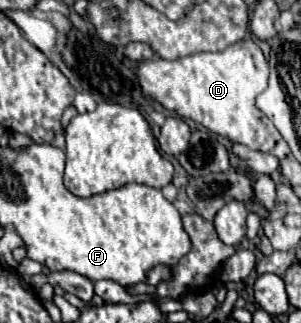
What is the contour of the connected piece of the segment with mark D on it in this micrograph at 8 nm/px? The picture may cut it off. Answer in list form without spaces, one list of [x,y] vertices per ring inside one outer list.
[[[245,38],[221,52],[197,52],[177,60],[141,60],[135,68],[145,96],[157,100],[163,108],[193,120],[207,130],[225,136],[233,144],[271,152],[281,138],[273,122],[255,106],[255,98],[267,88],[269,66],[261,48]]]

